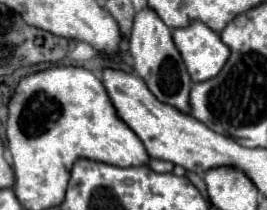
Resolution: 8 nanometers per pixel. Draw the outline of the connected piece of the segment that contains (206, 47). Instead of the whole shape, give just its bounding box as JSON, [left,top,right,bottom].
[172,21,230,83]

